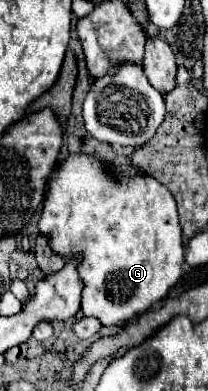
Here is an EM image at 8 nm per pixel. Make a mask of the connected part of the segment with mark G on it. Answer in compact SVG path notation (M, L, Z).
M67 154L47 180L39 234L47 238L49 248L65 262L79 260L79 276L83 280L81 310L85 316L97 318L103 326L125 322L143 314L155 302L163 300L177 284L183 270L183 232L177 218L173 194L147 174L123 176L111 172L109 166L91 154Z

